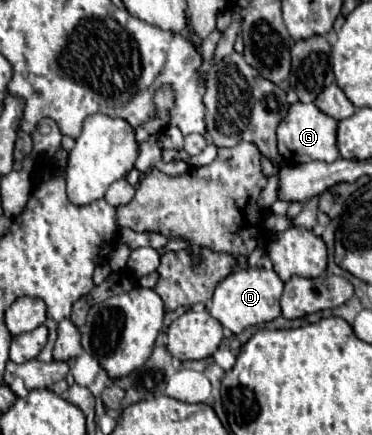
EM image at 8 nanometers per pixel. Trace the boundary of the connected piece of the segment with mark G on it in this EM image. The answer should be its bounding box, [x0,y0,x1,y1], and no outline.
[277,102,339,164]

